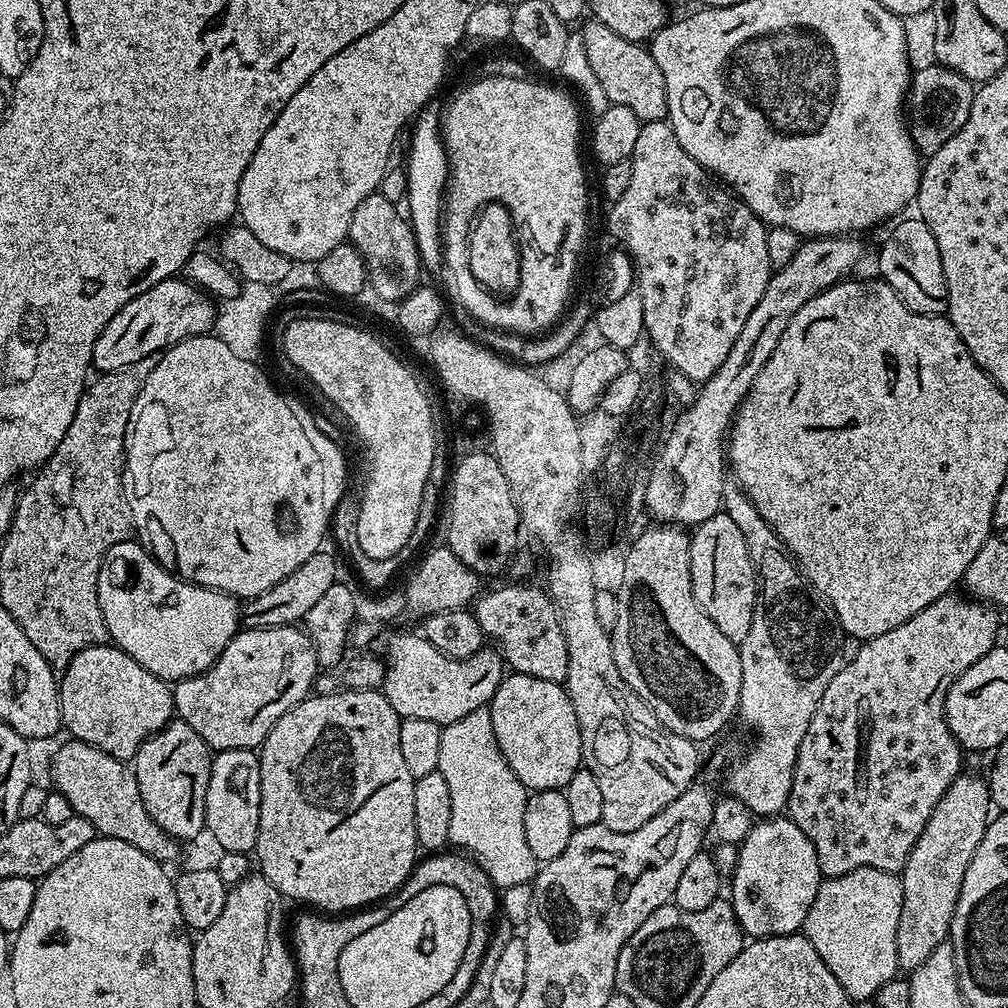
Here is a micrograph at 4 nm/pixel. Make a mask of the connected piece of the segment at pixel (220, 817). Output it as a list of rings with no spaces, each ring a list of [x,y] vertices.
[[[251,748],[216,752],[212,757],[210,782],[206,786],[207,835],[212,835],[225,852],[251,853],[258,838],[260,813],[260,758]]]

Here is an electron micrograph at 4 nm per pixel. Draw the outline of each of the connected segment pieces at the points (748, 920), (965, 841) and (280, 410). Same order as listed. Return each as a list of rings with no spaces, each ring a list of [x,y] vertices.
[[[764,818],[753,823],[750,834],[739,845],[737,866],[730,877],[732,909],[745,937],[799,933],[821,879],[818,854],[791,818]]]
[[[961,774],[954,778],[954,782],[950,782],[946,794],[938,798],[938,806],[934,806],[934,812],[930,814],[926,826],[918,834],[918,840],[914,842],[899,873],[902,886],[902,914],[898,918],[896,962],[901,973],[910,974],[915,968],[922,966],[922,962],[926,962],[926,958],[930,958],[930,954],[934,954],[934,950],[938,950],[938,946],[949,939],[954,906],[958,906],[958,894],[962,894],[962,878],[966,878],[966,866],[970,866],[970,858],[974,858],[974,850],[978,850],[984,832],[988,829],[988,808],[992,807],[987,779],[983,775]]]
[[[215,334],[191,336],[165,348],[159,353],[154,370],[150,370],[150,378],[146,378],[140,387],[124,435],[124,499],[139,543],[156,557],[163,568],[175,572],[177,576],[237,598],[251,598],[270,590],[270,586],[278,586],[286,574],[294,574],[294,570],[298,570],[306,558],[321,551],[323,544],[320,543],[324,535],[328,536],[330,532],[330,506],[328,510],[326,498],[328,478],[322,471],[315,449],[300,431],[296,420],[293,420],[293,411],[288,405],[289,397],[283,396],[268,381],[267,374],[260,366],[257,361],[238,358],[238,354],[234,354],[234,350],[230,350],[230,346],[226,346],[226,342],[222,342]]]

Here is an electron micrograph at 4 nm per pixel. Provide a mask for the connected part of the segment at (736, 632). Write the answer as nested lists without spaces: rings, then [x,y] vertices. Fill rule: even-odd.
[[[723,510],[716,512],[706,518],[706,522],[695,525],[688,549],[690,578],[698,606],[706,610],[710,622],[714,622],[730,642],[739,646],[746,634],[750,634],[758,595],[758,573],[754,557],[746,550],[746,538],[742,538],[742,530],[738,530],[738,522],[730,519]]]

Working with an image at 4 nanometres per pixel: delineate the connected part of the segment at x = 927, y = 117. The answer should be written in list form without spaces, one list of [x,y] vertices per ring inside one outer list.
[[[937,63],[929,69],[913,71],[906,97],[906,116],[910,121],[912,140],[917,152],[934,153],[946,142],[950,142],[958,130],[962,130],[962,122],[970,118],[970,106],[974,102],[975,93],[973,81],[954,70],[941,68]]]

